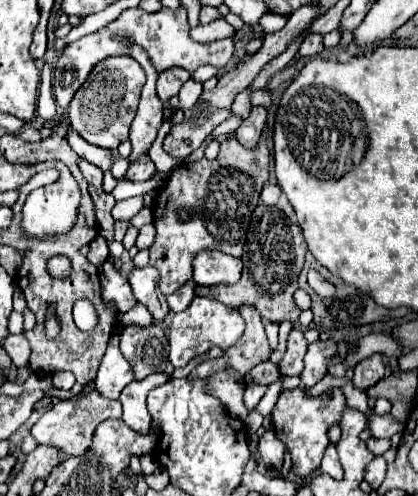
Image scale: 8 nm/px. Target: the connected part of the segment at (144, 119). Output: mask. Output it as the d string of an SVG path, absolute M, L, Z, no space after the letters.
M133 46L131 56L137 58L141 62L143 70L147 72L147 84L143 86L139 110L131 124L131 134L129 134L129 140L133 144L133 154L129 156L129 160L135 160L143 152L147 152L151 142L157 138L157 132L163 124L163 102L157 98L157 92L155 92L157 72L155 72L153 64L149 62L147 54L139 46Z

